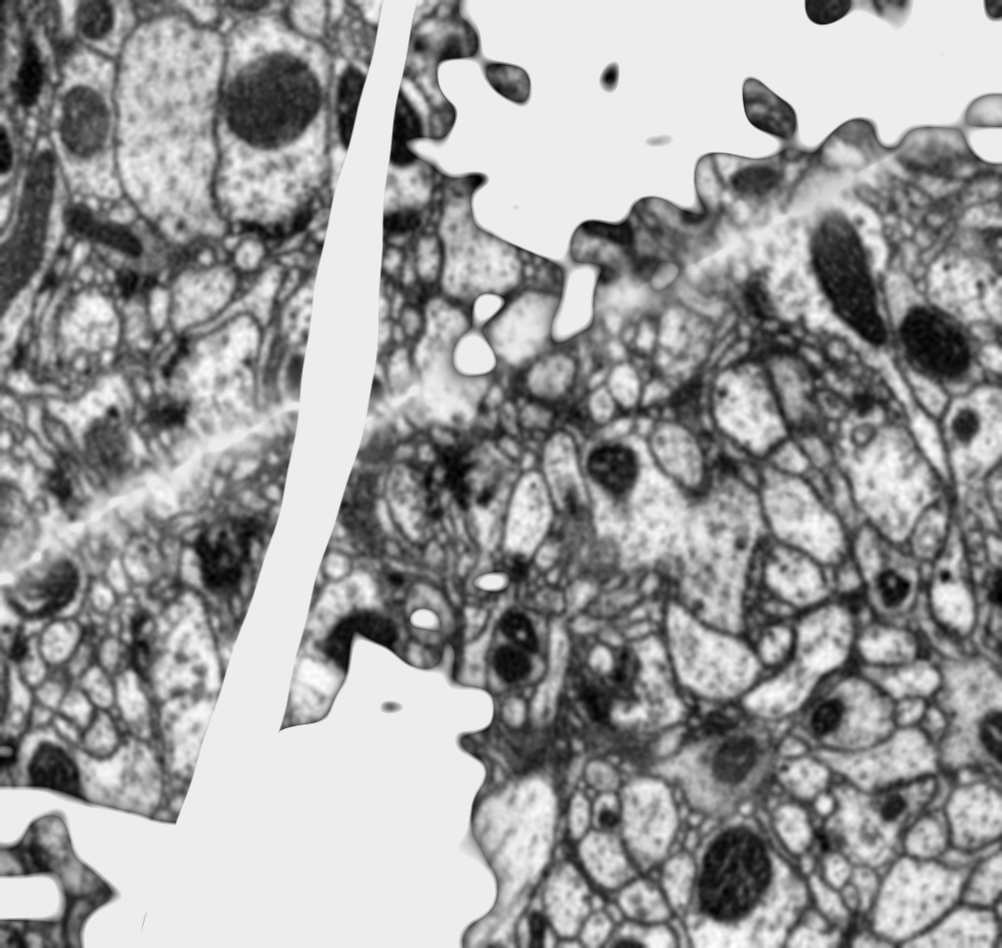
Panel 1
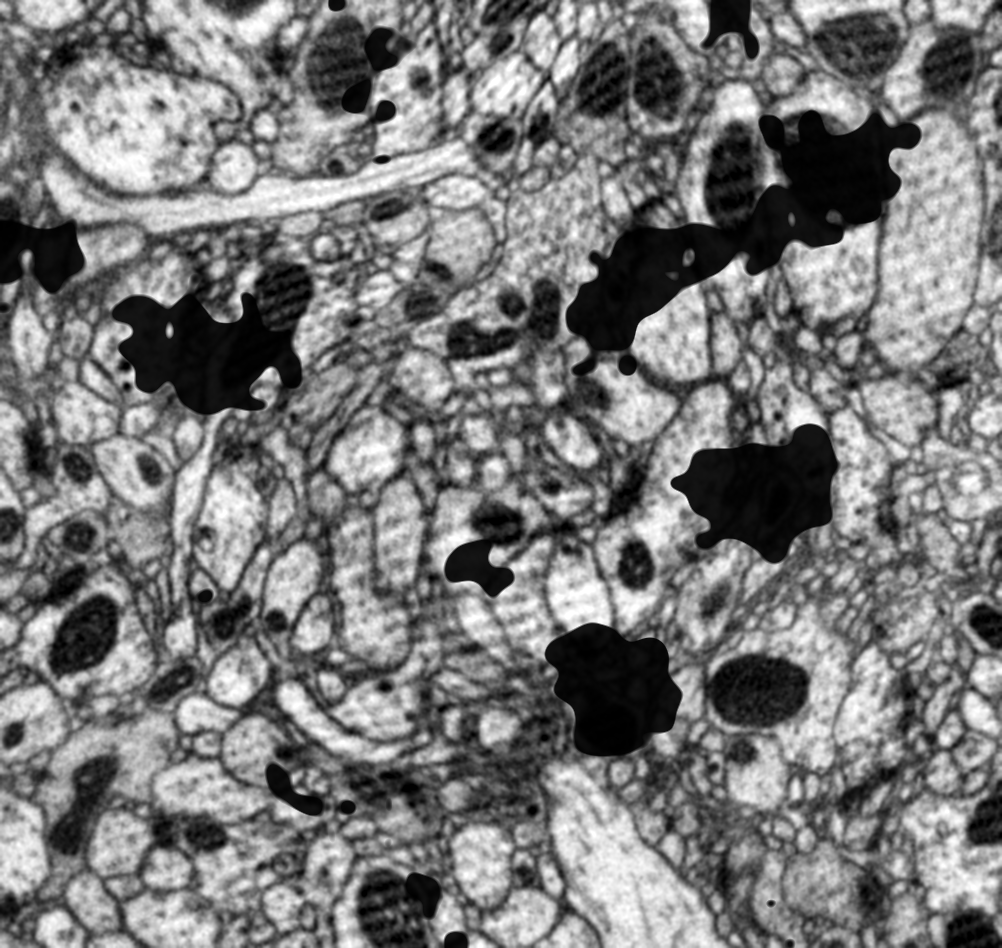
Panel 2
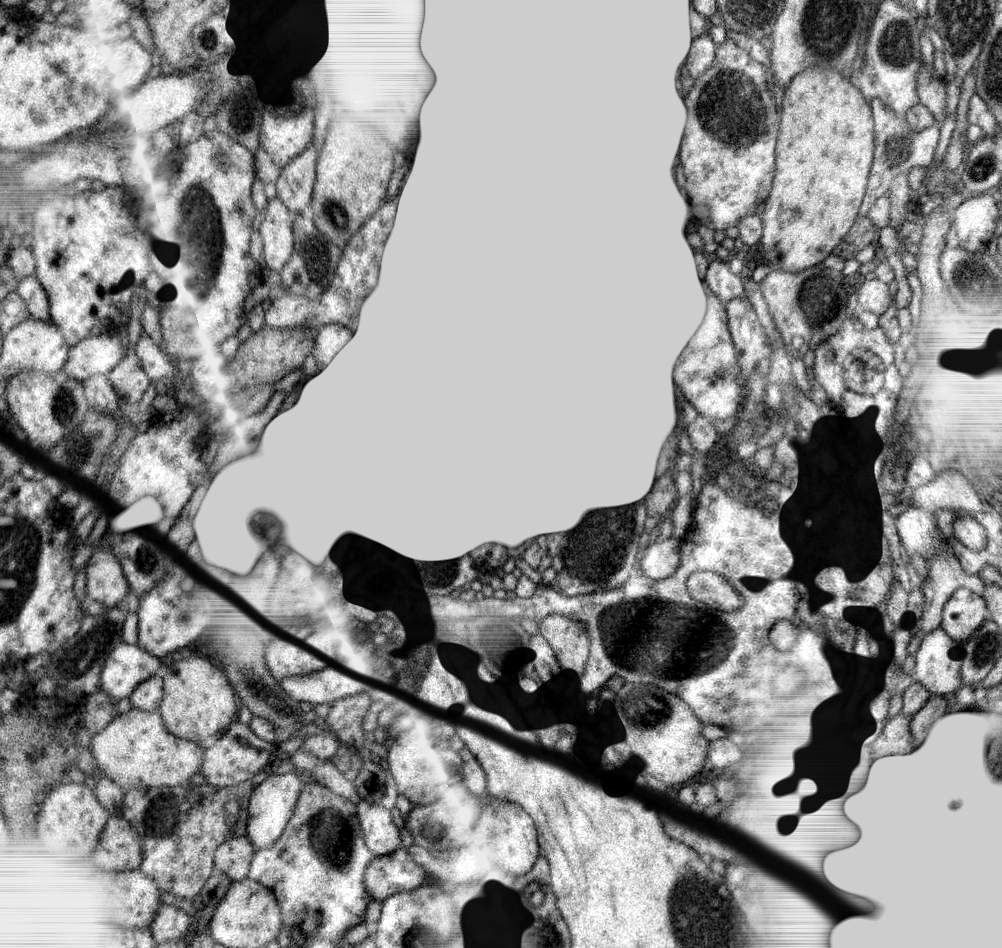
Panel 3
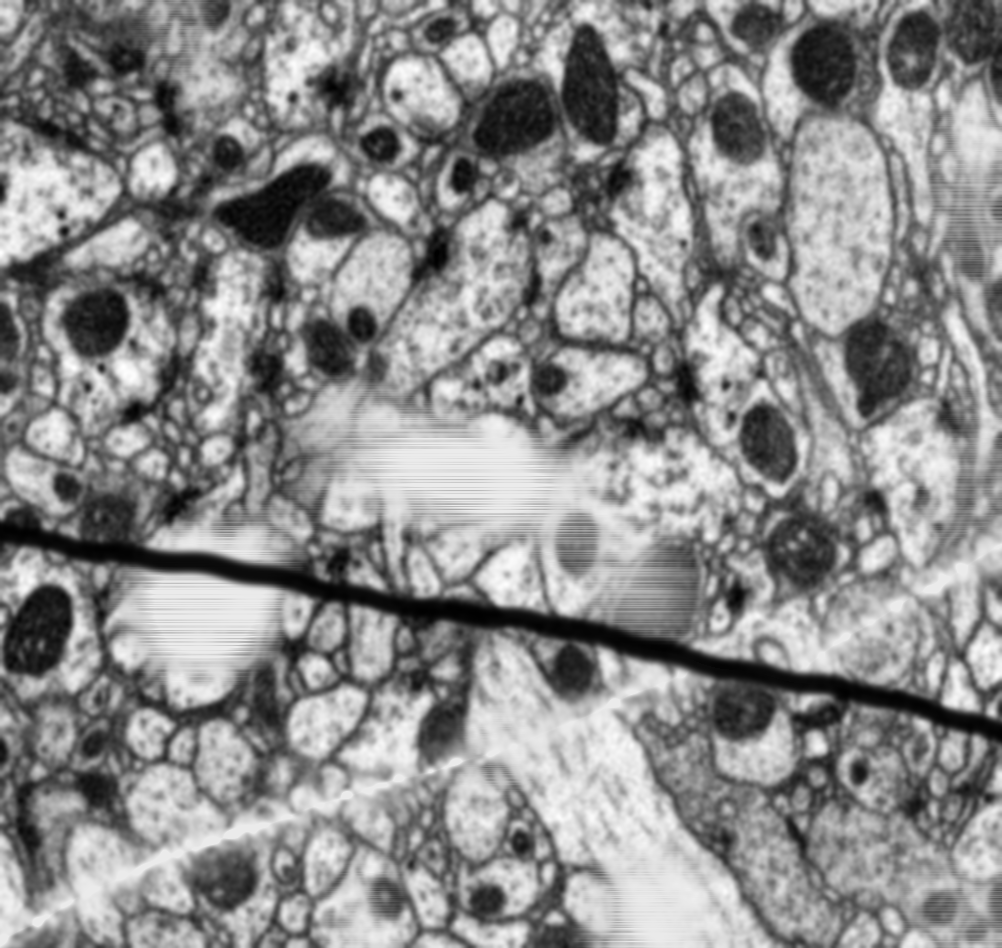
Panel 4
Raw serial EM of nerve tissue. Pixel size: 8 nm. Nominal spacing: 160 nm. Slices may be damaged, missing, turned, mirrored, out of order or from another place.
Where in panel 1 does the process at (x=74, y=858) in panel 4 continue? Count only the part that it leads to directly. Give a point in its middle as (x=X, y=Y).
(x=976, y=816)

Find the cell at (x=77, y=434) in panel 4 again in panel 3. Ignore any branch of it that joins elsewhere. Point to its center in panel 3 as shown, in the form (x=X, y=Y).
(x=35, y=345)

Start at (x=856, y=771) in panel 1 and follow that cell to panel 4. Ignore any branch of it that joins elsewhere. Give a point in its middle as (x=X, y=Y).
(x=165, y=803)

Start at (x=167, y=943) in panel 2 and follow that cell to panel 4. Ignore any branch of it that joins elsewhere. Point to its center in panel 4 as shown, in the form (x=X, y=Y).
(x=159, y=935)

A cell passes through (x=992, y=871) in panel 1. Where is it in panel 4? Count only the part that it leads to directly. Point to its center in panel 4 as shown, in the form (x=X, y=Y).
(x=104, y=922)

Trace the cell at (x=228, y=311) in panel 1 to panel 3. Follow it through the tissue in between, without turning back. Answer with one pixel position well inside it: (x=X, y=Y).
(x=728, y=286)

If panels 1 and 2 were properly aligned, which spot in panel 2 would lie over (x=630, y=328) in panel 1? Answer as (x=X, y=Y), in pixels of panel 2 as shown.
(x=477, y=370)

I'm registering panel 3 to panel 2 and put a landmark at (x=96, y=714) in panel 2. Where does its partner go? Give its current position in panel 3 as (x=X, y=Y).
(x=24, y=687)

